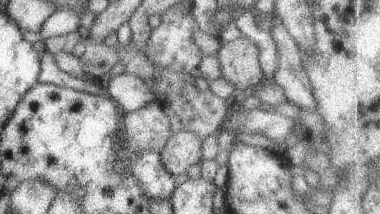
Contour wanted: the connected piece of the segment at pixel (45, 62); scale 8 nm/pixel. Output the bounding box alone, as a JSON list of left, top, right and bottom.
[38,50,103,95]

